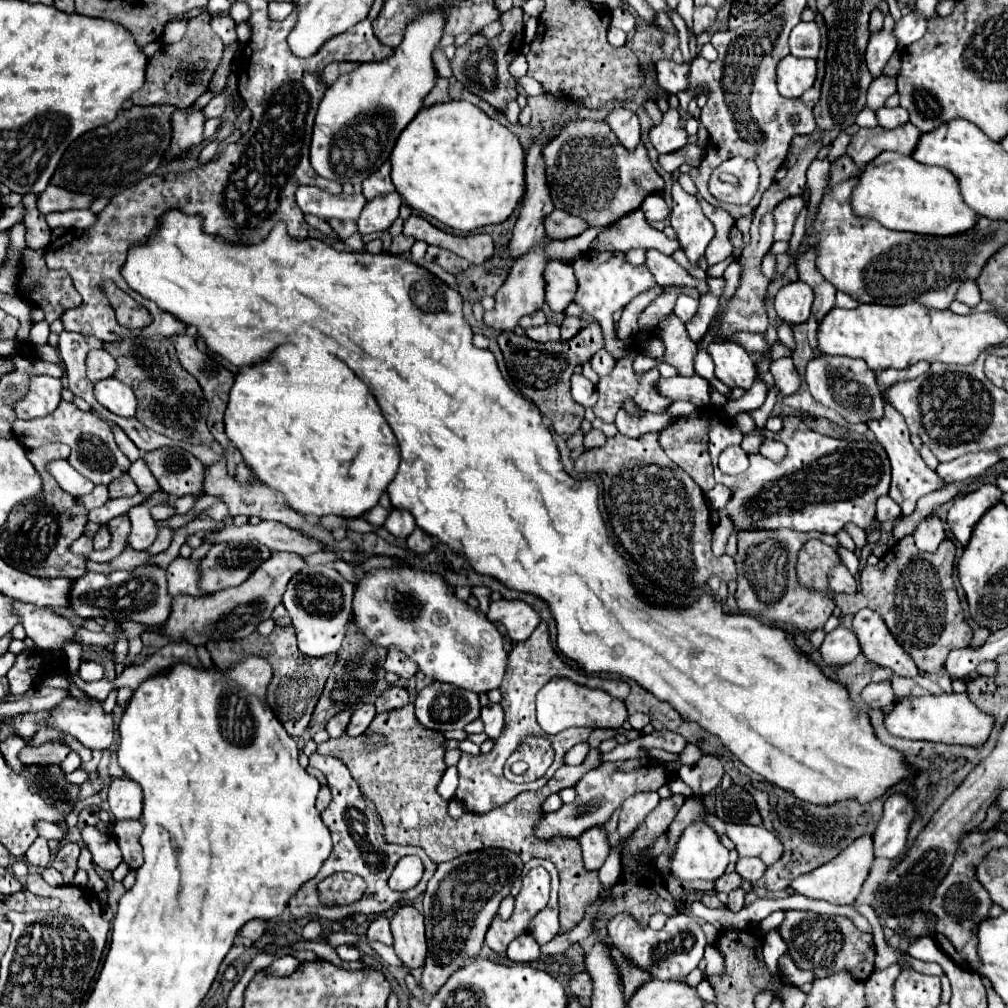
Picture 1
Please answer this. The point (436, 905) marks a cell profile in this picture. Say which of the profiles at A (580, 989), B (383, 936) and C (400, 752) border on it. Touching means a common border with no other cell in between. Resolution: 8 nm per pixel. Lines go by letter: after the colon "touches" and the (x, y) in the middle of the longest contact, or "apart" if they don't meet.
A: apart
B: apart
C: touches (485, 848)

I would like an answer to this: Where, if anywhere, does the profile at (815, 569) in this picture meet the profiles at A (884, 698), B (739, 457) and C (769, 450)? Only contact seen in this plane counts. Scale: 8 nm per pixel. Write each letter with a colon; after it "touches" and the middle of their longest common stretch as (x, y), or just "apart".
A: apart
B: apart
C: apart

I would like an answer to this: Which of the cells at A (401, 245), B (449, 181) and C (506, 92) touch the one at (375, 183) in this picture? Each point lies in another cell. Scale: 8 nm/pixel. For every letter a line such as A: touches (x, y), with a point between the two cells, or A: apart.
A: apart
B: touches (390, 175)
C: apart

